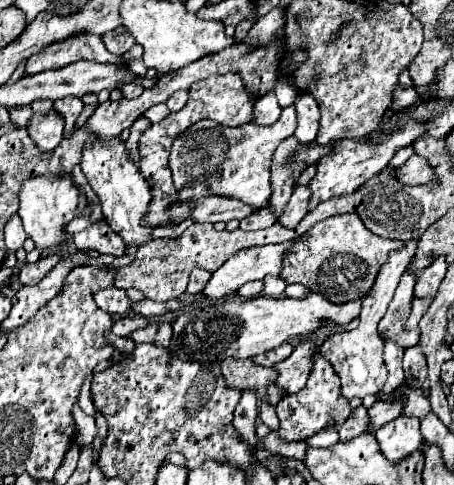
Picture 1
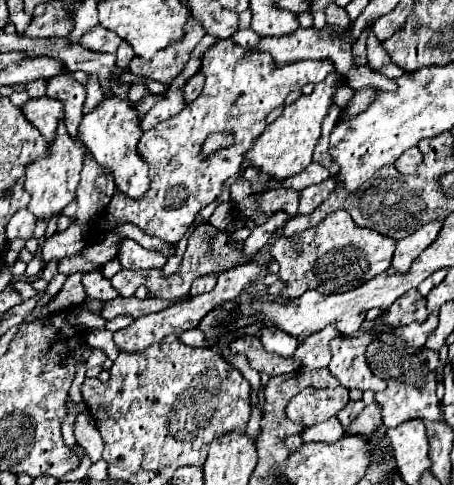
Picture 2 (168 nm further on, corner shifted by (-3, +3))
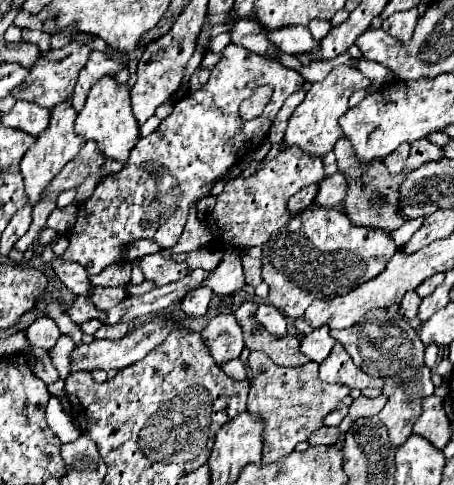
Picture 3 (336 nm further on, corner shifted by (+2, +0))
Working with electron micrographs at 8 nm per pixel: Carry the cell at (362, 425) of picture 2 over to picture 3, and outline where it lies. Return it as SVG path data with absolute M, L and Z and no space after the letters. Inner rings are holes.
M320 428L316 434L312 434L312 438L308 440L310 444L336 444L340 438L340 430L338 428Z

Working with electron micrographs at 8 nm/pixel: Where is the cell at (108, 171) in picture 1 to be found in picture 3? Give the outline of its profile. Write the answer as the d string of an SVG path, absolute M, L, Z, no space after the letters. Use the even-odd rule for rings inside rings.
M110 76L100 78L92 86L92 90L86 98L86 106L82 108L82 112L76 118L74 132L78 136L82 136L84 140L92 138L104 158L112 158L120 164L126 164L130 150L140 140L140 124L130 110L130 90L124 84L116 84Z

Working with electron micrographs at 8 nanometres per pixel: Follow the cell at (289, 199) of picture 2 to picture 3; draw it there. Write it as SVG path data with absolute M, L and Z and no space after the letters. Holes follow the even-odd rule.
M306 186L306 188L300 190L298 194L294 194L294 196L288 200L288 210L290 210L290 214L294 216L294 214L300 214L302 210L306 210L306 208L312 204L312 200L314 200L316 190L318 190L318 186Z

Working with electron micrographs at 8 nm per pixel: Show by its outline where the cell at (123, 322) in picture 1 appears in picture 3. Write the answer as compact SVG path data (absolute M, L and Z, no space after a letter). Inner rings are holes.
M118 322L118 324L102 324L100 330L94 334L96 338L106 338L106 340L120 340L128 332L128 324Z

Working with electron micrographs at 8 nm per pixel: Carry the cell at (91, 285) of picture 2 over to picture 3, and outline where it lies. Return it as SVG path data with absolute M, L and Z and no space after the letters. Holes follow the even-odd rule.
M54 258L52 262L52 268L54 272L58 274L58 278L76 294L76 296L90 296L90 290L92 290L92 284L90 284L90 278L86 274L86 270L76 264L76 262L64 262L60 258Z

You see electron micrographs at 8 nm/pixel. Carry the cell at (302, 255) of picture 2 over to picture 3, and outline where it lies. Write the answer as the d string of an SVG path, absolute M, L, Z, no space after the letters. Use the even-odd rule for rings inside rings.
M308 208L292 216L284 230L272 234L262 246L262 278L270 286L268 302L284 316L298 318L312 300L348 294L356 286L376 278L396 250L390 234L354 226L346 214L336 208Z

